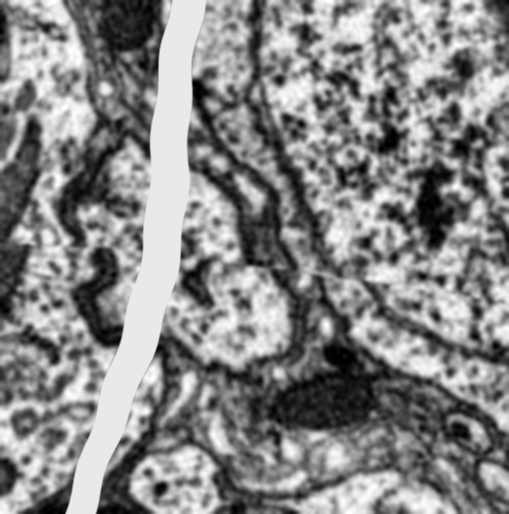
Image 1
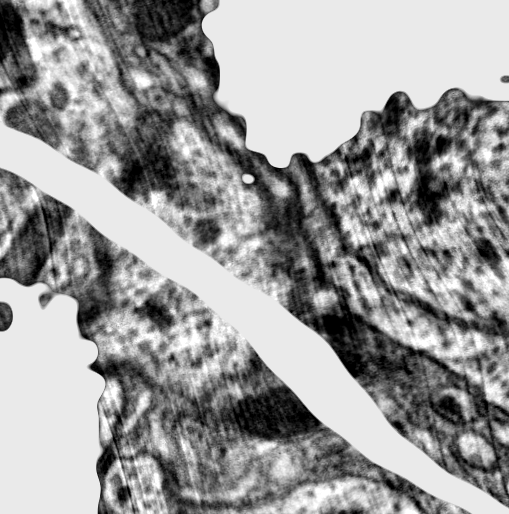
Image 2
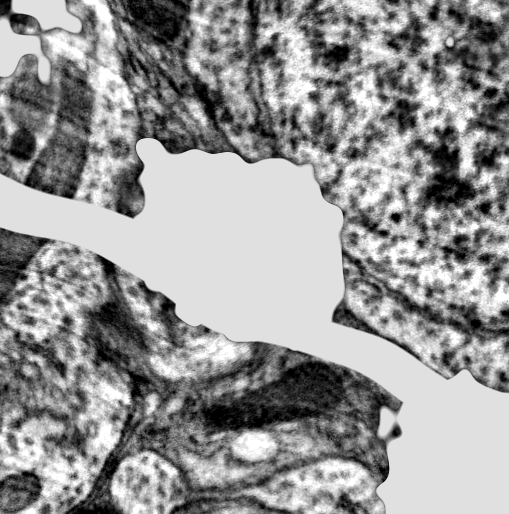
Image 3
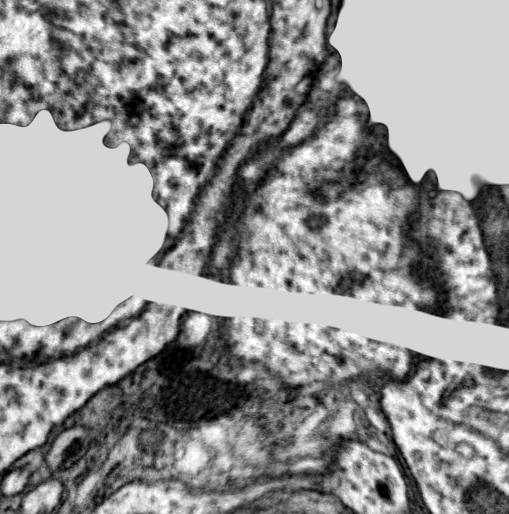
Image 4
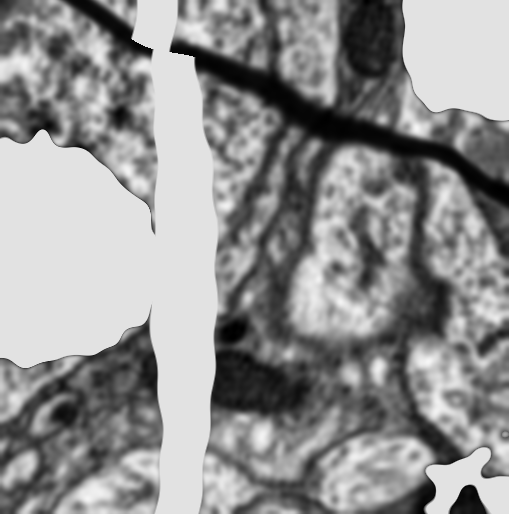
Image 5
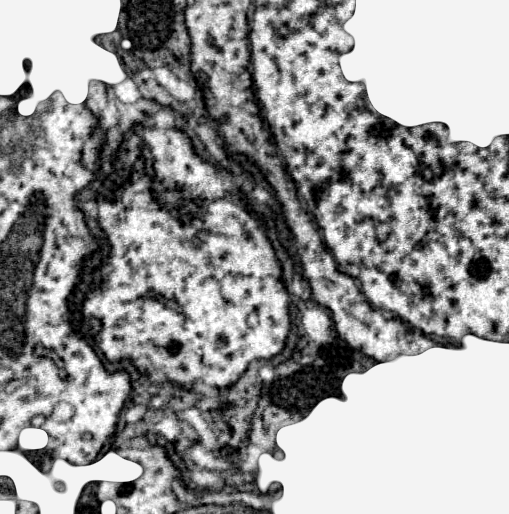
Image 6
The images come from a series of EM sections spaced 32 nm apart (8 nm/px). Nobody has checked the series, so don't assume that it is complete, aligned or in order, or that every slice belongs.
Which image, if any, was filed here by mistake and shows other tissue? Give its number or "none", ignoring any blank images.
none

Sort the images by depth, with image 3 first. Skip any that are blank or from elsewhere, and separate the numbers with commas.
3, 5, 1, 2, 4, 6

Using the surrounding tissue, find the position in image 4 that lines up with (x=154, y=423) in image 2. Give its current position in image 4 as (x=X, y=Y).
(x=347, y=410)

